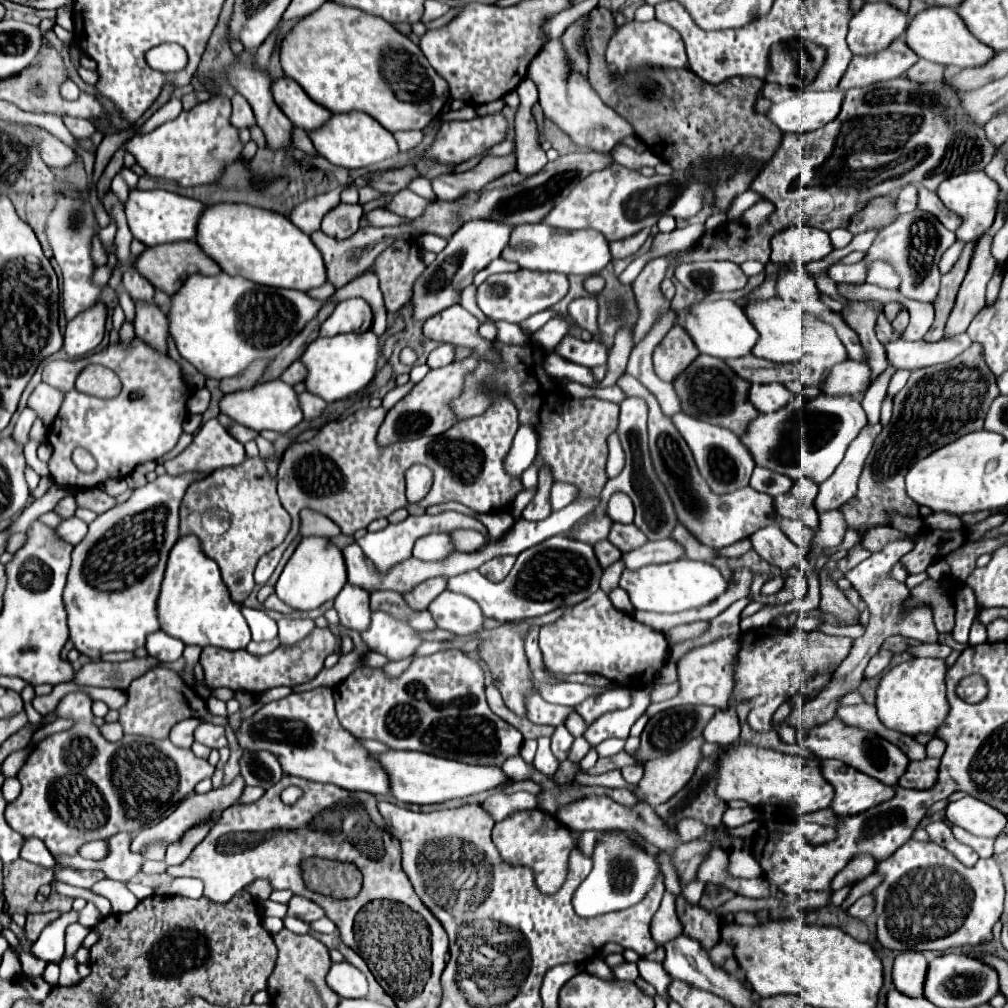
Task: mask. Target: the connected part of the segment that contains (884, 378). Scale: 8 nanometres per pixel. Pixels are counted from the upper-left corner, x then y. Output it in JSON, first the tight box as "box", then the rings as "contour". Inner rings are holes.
{"box":[861,366,895,424],"contour":[[[889,366],[889,368],[877,378],[877,382],[871,384],[871,388],[865,392],[865,396],[863,396],[863,400],[861,400],[861,406],[863,406],[865,412],[867,412],[869,424],[877,424],[877,422],[879,422],[881,404],[883,404],[883,398],[885,398],[885,392],[887,392],[887,384],[889,384],[889,380],[891,380],[893,374],[895,374],[895,368]]]}

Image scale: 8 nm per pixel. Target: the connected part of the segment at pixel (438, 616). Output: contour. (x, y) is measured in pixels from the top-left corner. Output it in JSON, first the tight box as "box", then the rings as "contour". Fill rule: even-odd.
{"box":[427,590,483,636],"contour":[[[443,590],[427,608],[435,618],[435,624],[457,636],[467,636],[483,628],[483,612],[471,598]]]}

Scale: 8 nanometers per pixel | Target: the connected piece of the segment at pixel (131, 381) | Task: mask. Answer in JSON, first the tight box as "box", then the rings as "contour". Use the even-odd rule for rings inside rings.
{"box":[43,338,191,488],"contour":[[[135,338],[131,344],[119,342],[115,346],[107,346],[97,356],[47,362],[43,370],[43,382],[59,388],[65,394],[63,406],[49,430],[49,444],[53,446],[49,472],[57,486],[93,488],[107,478],[125,478],[137,464],[157,460],[171,452],[183,432],[181,424],[187,416],[185,406],[191,392],[183,382],[181,368],[175,360],[155,352],[145,342],[139,342],[139,338]],[[87,364],[103,364],[111,368],[121,378],[121,394],[111,400],[103,400],[77,392],[75,378]],[[77,446],[95,456],[95,472],[85,474],[73,464],[71,452]]]}

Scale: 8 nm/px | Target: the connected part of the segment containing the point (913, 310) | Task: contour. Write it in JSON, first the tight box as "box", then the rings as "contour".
{"box":[903,300,933,340],"contour":[[[903,300],[907,312],[909,312],[909,326],[905,330],[905,340],[921,340],[923,334],[931,328],[933,324],[933,306],[923,304],[917,300]]]}

